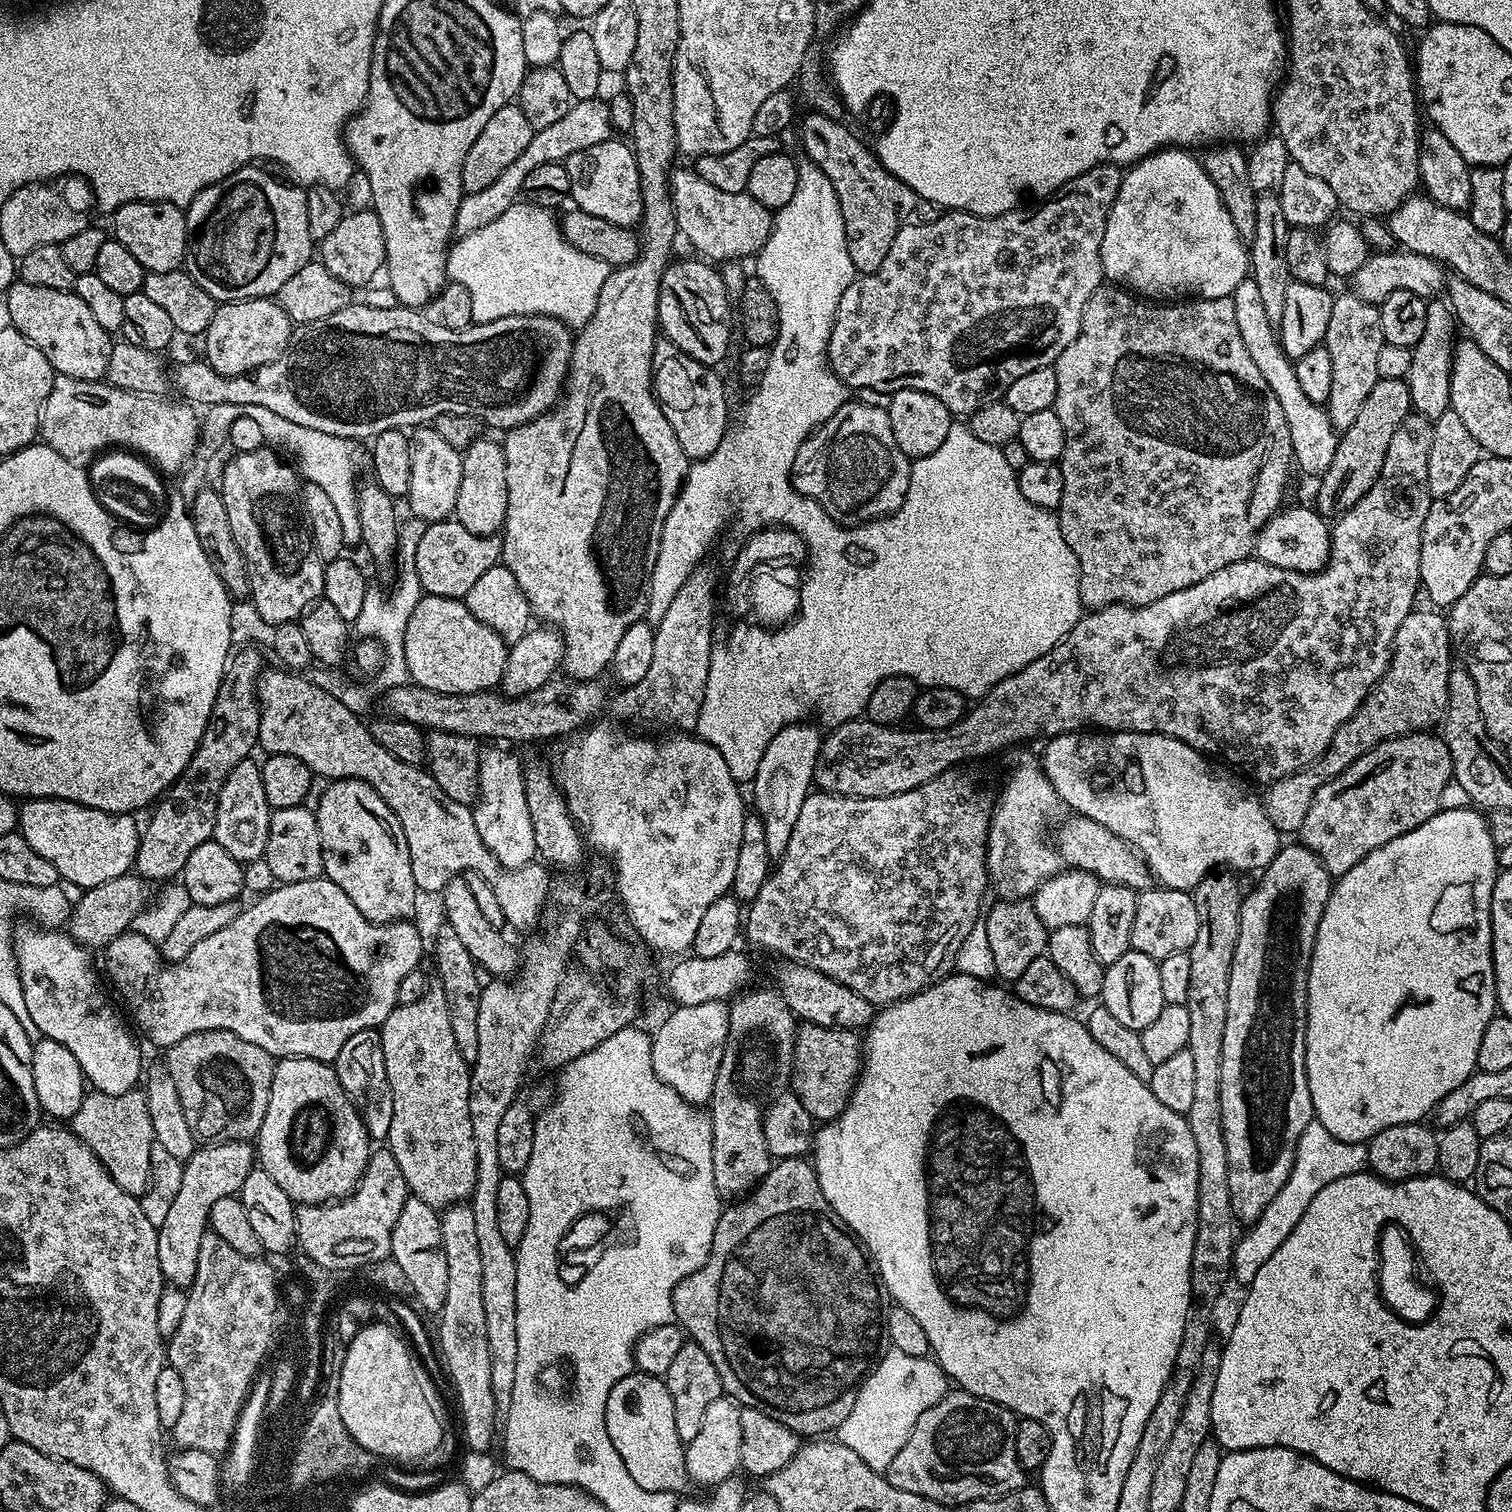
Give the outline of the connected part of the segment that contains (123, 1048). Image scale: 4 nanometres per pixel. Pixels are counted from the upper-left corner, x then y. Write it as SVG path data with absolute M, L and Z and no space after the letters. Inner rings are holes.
M36 922L29 923L15 925L12 942L27 1009L30 1018L34 1018L40 1036L62 1042L62 1046L66 1046L66 1050L78 1058L85 1081L91 1087L93 1084L99 1095L121 1096L133 1091L142 1080L140 1048L132 1037L133 1029L126 1020L124 1025L123 1018L108 1001L103 986L96 981L93 953L69 936L67 931L53 930Z

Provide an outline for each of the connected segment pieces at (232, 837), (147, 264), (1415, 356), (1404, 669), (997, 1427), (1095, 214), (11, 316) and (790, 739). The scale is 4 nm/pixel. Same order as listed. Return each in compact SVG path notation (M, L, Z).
M249 758L238 762L238 766L230 770L230 778L222 782L212 831L212 839L218 842L218 846L225 848L230 853L230 858L240 861L243 865L263 857L266 840L270 834L270 818L274 811L266 802L260 764L254 761L255 759Z
M157 200L126 202L111 213L110 220L111 235L142 262L145 272L175 272L183 265L188 249L188 218L177 204Z
M1440 298L1428 301L1425 327L1422 337L1412 348L1410 370L1407 371L1405 380L1407 389L1410 390L1413 411L1433 422L1451 407L1449 392L1452 381L1452 353L1456 345L1454 330L1456 331L1455 316L1447 303Z
M1413 610L1398 626L1396 643L1392 650L1392 660L1388 663L1384 676L1376 683L1372 693L1362 702L1362 706L1342 727L1337 730L1332 744L1314 762L1299 768L1281 780L1273 780L1267 785L1268 800L1263 801L1270 822L1280 833L1299 833L1306 810L1314 794L1326 782L1330 782L1346 766L1353 764L1362 754L1374 750L1387 740L1405 736L1411 732L1432 730L1443 721L1448 701L1448 676L1454 667L1454 650L1448 639L1448 623L1439 611L1420 612Z
M949 1391L933 1408L926 1410L918 1422L914 1422L914 1430L910 1438L906 1438L906 1446L898 1450L894 1462L890 1462L888 1467L886 1475L890 1486L910 1490L910 1494L924 1496L945 1506L991 1500L994 1496L1005 1496L1007 1492L1025 1487L1026 1473L1014 1450L1017 1423L1016 1413L1006 1406L983 1400L969 1392Z
M1099 164L1086 170L1086 174L1078 174L1078 178L1070 178L1070 182L1058 186L1058 190L1054 190L1049 196L1017 206L997 216L976 216L973 212L948 210L927 222L904 224L898 230L894 242L890 242L890 250L886 250L886 258L882 258L882 266L878 266L876 273L871 278L857 278L850 286L846 286L846 294L842 294L838 302L834 326L828 339L828 367L849 389L869 388L872 392L884 392L883 394L891 394L903 388L922 390L938 398L938 402L945 404L960 418L971 416L987 404L1003 401L1004 392L1017 378L1022 378L1022 374L1030 374L1030 370L1055 365L1062 350L1066 350L1066 346L1070 346L1070 342L1078 338L1084 303L1088 301L1090 294L1094 294L1096 288L1101 287L1105 279L1100 243L1104 237L1108 215L1114 206L1114 198L1118 198L1118 190L1123 181L1121 165Z
M17 279L9 286L6 299L7 323L46 354L46 362L50 362L53 373L79 380L103 381L107 377L113 337L98 326L94 313L78 298L75 290L50 290L50 286L34 286Z
M801 722L798 724L788 724L782 730L778 730L778 734L774 734L774 738L770 738L770 746L766 746L766 754L762 754L762 762L758 762L758 774L750 782L750 788L752 788L752 796L750 792L750 800L756 803L756 808L754 808L755 815L762 818L762 827L766 834L766 850L773 862L780 859L780 855L786 850L787 843L790 842L790 834L794 834L794 825L798 822L798 814L802 810L802 802L806 802L808 793L814 784L814 777L816 774L816 759L820 757L820 745L822 743L822 732L815 723L808 724L812 722Z

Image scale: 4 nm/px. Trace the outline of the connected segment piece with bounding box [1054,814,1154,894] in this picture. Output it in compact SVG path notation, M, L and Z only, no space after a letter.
M1075 814L1069 817L1069 820L1061 822L1056 840L1054 836L1054 847L1065 865L1080 868L1084 872L1093 872L1103 883L1121 884L1133 888L1138 894L1153 887L1154 877L1144 857L1125 840L1118 838L1118 834L1106 830L1106 826L1094 822L1094 818Z

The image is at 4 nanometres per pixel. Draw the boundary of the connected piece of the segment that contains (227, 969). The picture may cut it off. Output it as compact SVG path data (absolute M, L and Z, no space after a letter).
M327 878L280 884L252 903L256 904L250 905L249 908L245 907L238 914L238 918L230 922L230 926L222 926L222 930L210 934L210 938L202 938L202 942L198 942L198 946L194 946L194 950L190 950L186 958L175 962L166 962L155 943L133 930L123 932L103 949L102 956L108 959L108 976L112 979L113 986L120 991L125 1006L132 1011L131 1023L137 1029L140 1027L144 1031L144 1036L150 1043L157 1044L161 1050L167 1050L182 1042L182 1038L190 1034L198 1034L206 1030L222 1030L238 1034L238 1038L246 1038L246 1042L254 1042L254 1046L262 1046L262 1050L266 1050L274 1058L309 1056L315 1060L332 1062L335 1061L338 1050L342 1050L342 1046L346 1046L347 1040L354 1038L354 1034L367 1028L379 1029L380 1025L386 1022L388 1015L396 1008L398 986L401 985L402 978L406 978L406 974L415 972L421 967L424 940L420 937L419 930L415 928L415 923L406 920L400 920L397 924L370 922L360 913L358 906L354 906L354 902L350 902L350 898L346 898L346 894L342 894L342 890L338 890L338 886L334 886L334 882Z

